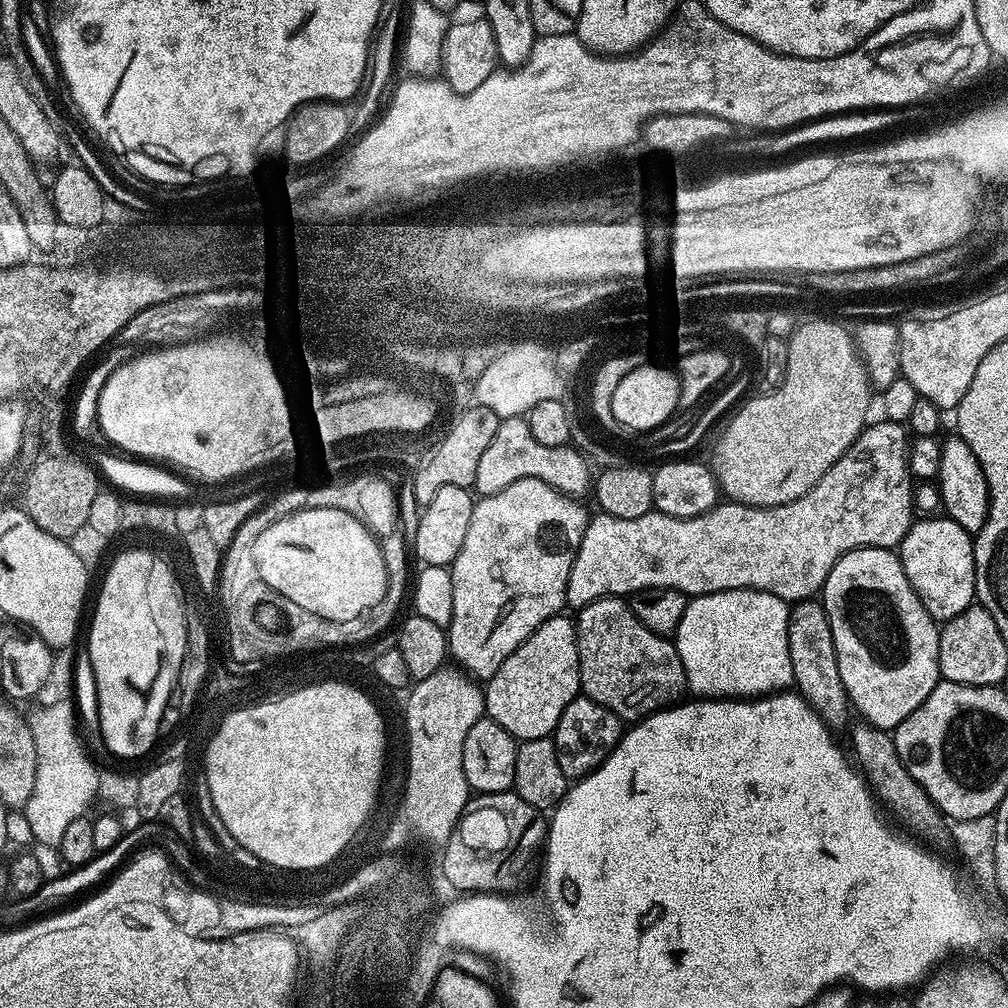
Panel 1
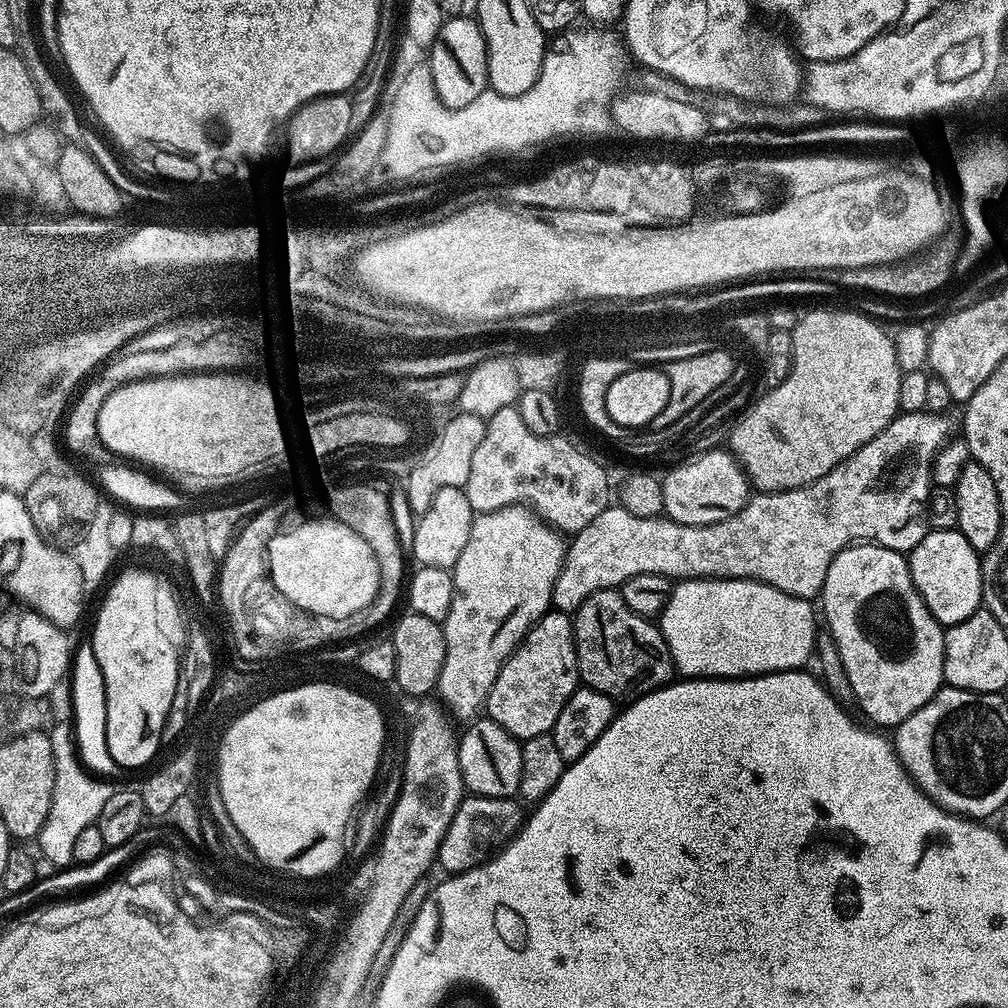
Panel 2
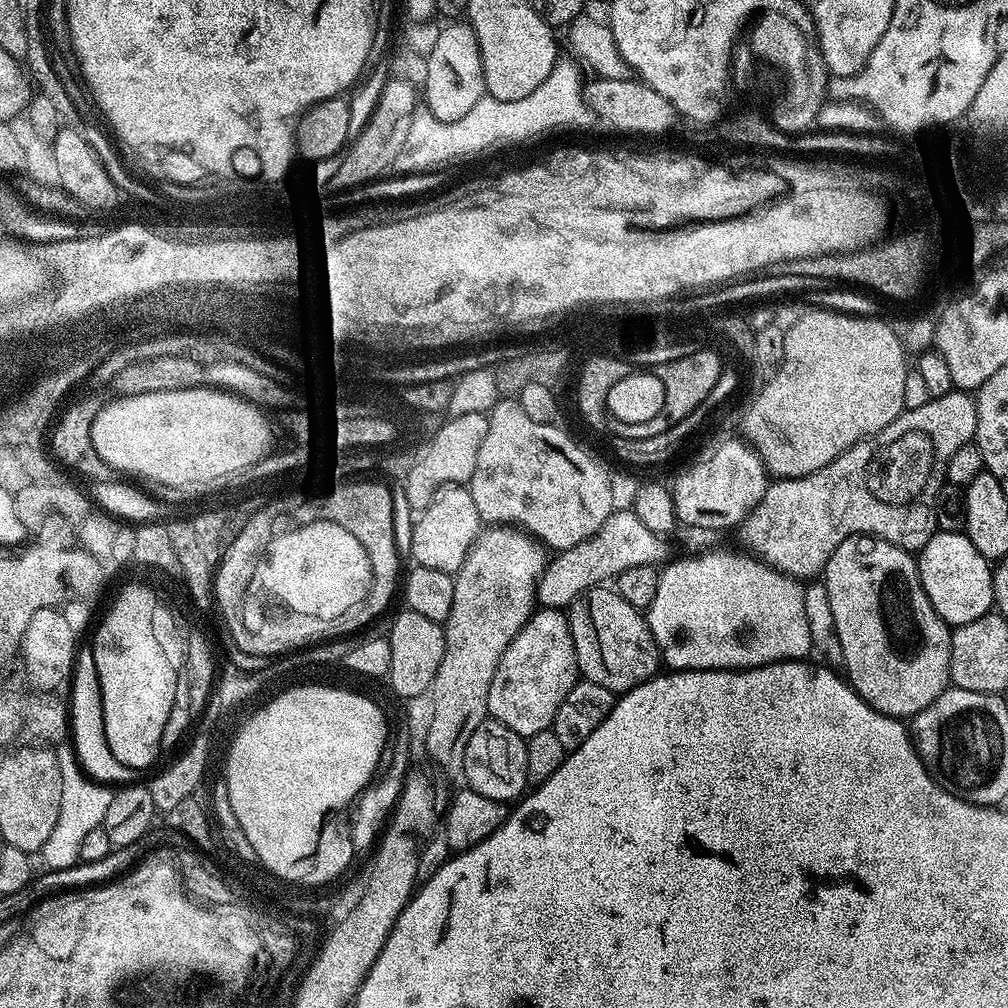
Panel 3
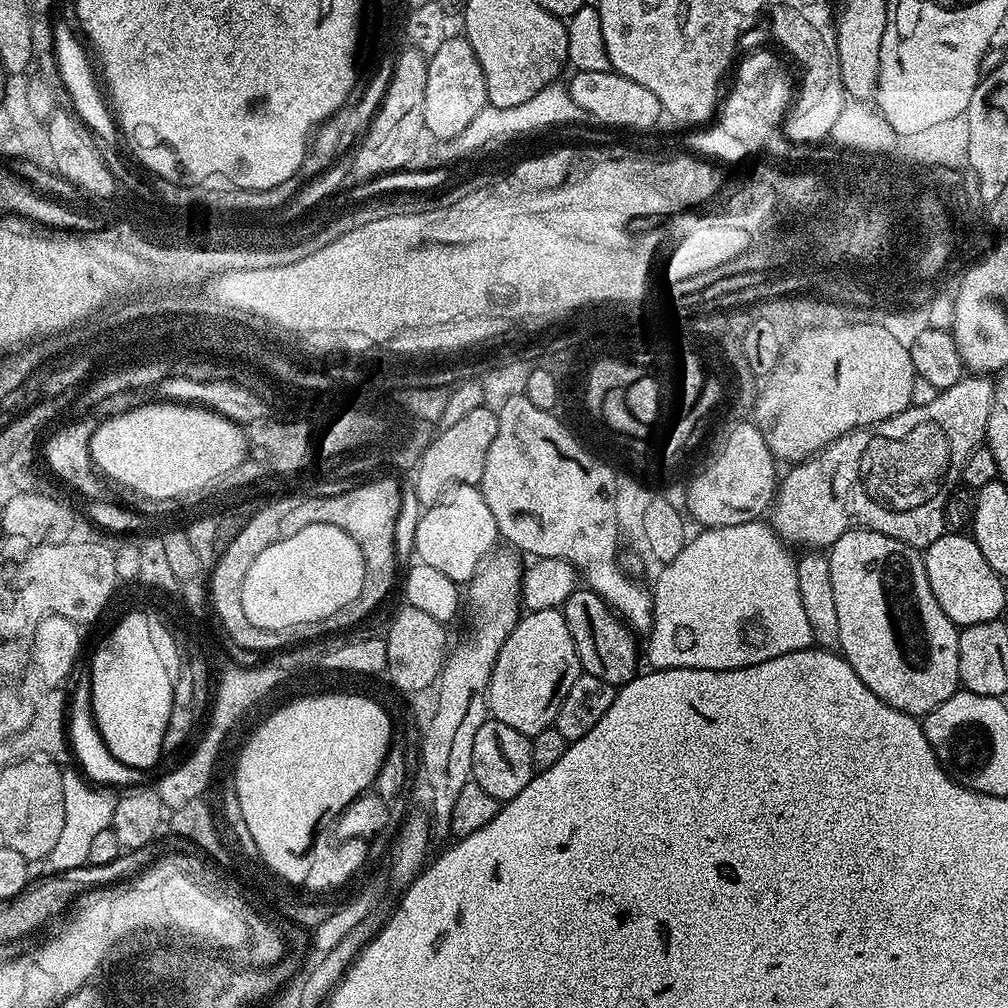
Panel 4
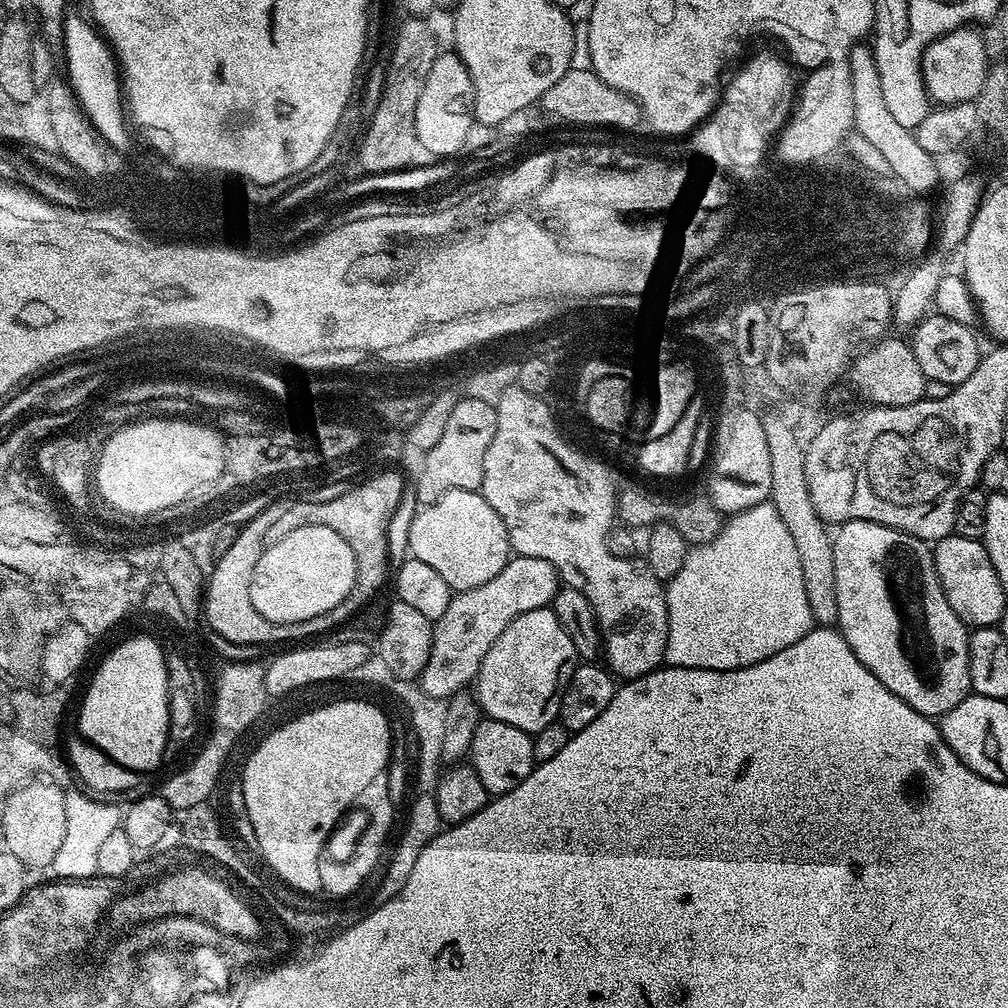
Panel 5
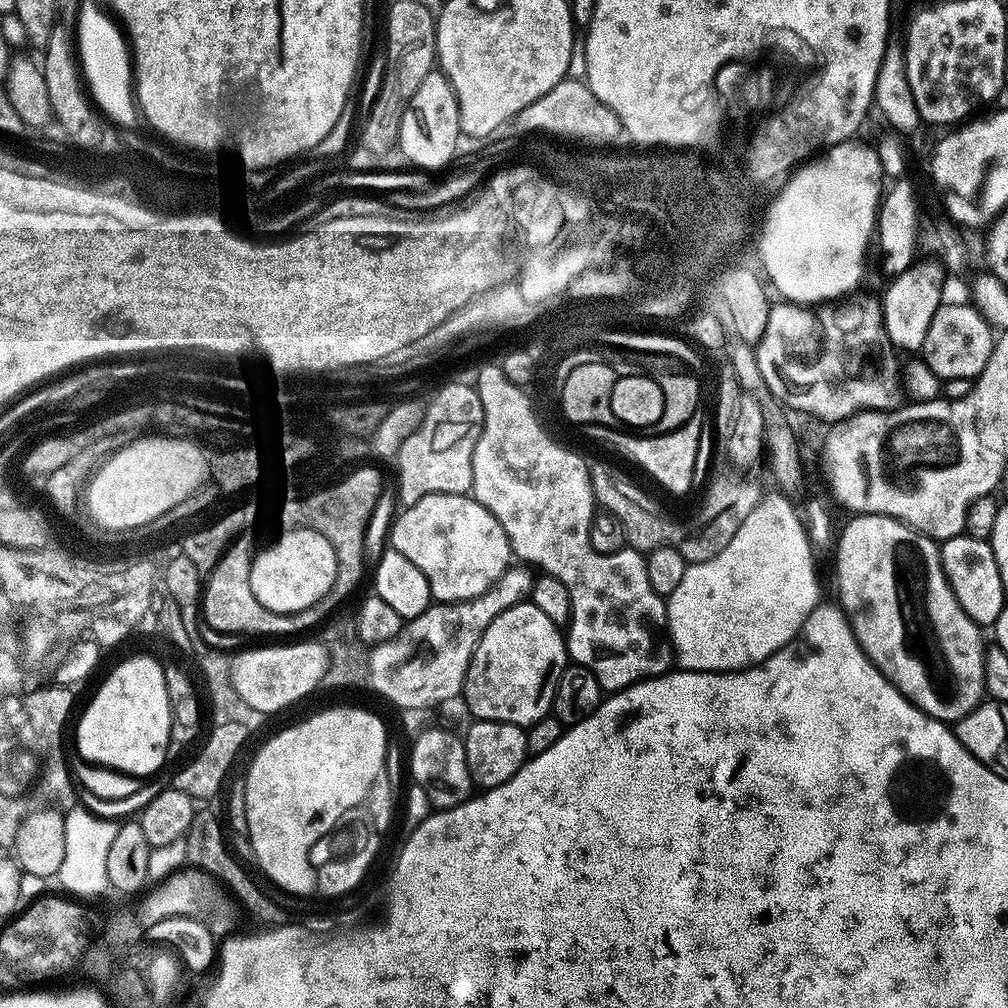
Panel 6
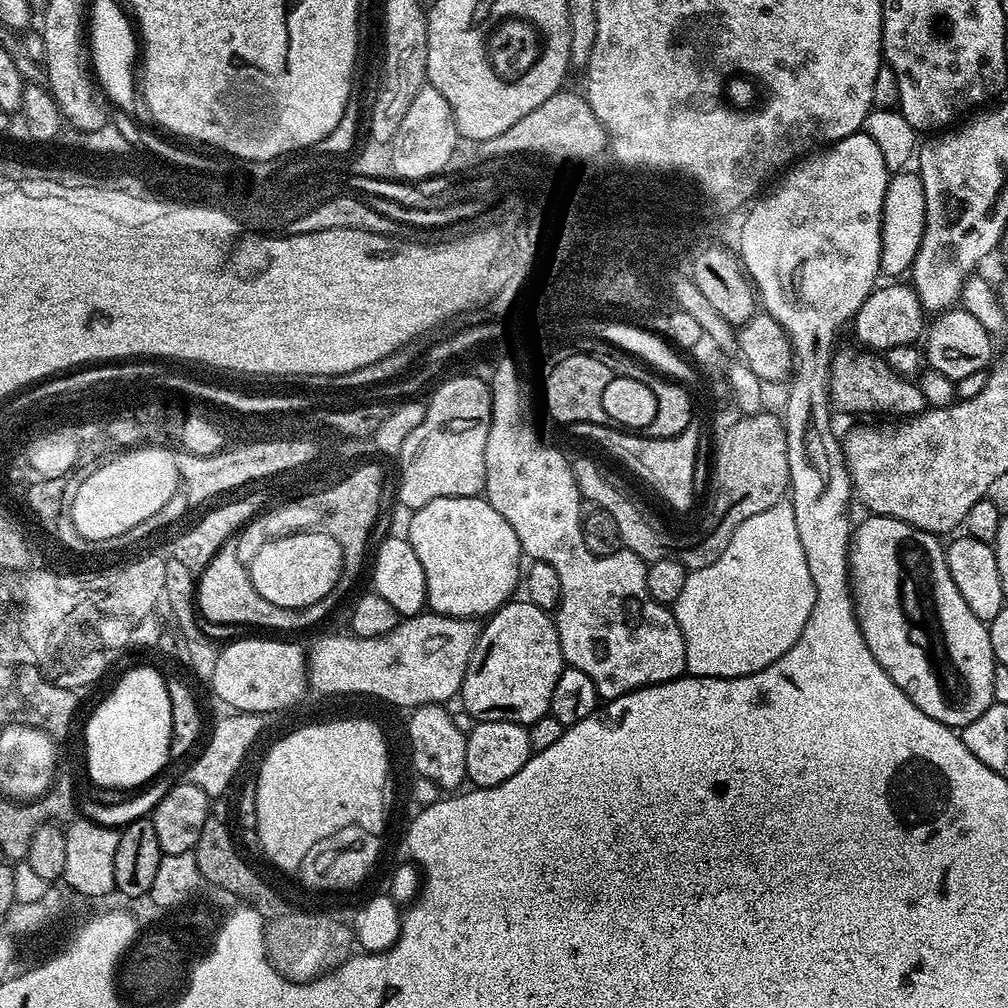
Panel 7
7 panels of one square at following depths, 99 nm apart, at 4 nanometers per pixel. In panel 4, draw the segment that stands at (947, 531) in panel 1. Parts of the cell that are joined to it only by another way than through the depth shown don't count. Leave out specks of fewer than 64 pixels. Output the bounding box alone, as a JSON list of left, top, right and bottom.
[923,531,1005,626]

